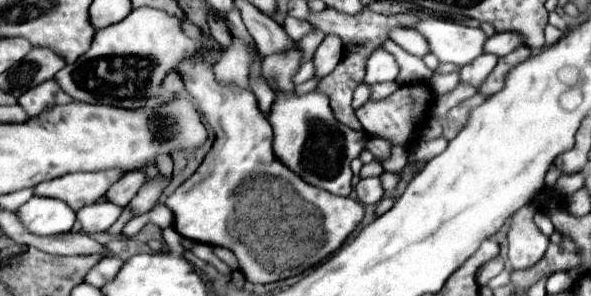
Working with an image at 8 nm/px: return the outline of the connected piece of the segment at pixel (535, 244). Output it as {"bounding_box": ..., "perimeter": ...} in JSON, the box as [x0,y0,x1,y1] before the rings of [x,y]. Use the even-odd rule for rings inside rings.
{"bounding_box":[507,205,549,271],"perimeter":[[[525,205],[511,217],[511,229],[507,237],[509,261],[515,271],[529,269],[531,265],[535,265],[549,245],[549,237],[545,237],[533,223],[533,215],[535,205]]]}

